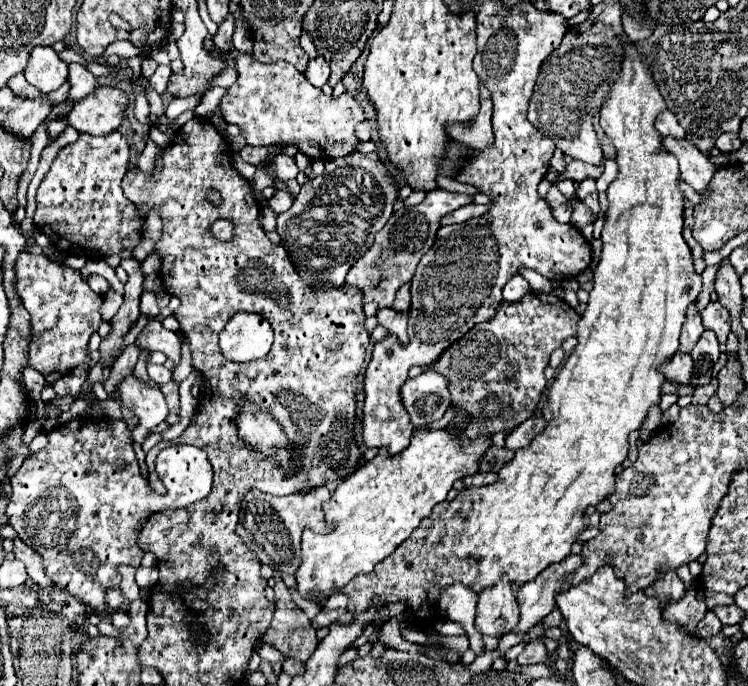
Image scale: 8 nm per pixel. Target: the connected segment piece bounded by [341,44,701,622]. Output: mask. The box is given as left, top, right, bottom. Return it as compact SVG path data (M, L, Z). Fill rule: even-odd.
M629 44L625 48L621 76L613 82L605 106L601 108L601 128L617 150L615 160L619 166L617 180L607 188L611 204L601 232L601 260L593 272L593 290L579 320L579 344L567 356L563 368L549 386L541 410L547 426L529 446L515 452L515 458L501 468L501 478L495 484L463 490L455 502L445 500L437 504L431 516L419 524L417 532L413 532L401 548L377 564L373 572L355 576L341 590L351 596L347 606L349 612L365 610L371 596L379 596L383 602L407 600L407 604L413 606L413 614L427 622L427 618L431 618L431 606L437 602L439 588L451 582L459 580L475 592L497 584L501 574L507 574L511 582L529 582L553 562L561 562L569 556L575 536L587 526L583 520L585 508L605 500L613 492L615 468L625 460L629 450L627 436L637 430L647 412L659 404L661 384L665 382L659 366L677 352L685 312L701 292L701 276L693 268L691 248L681 234L683 192L677 188L677 160L661 148L661 134L653 126L661 110L665 110L665 100L649 68L639 60L635 46Z

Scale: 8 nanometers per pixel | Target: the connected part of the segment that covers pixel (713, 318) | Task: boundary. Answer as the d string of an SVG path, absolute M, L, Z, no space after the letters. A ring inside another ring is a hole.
M709 302L709 306L701 312L701 316L703 316L703 326L705 328L713 328L713 332L717 334L717 340L721 344L725 344L727 334L731 330L729 312L719 302Z

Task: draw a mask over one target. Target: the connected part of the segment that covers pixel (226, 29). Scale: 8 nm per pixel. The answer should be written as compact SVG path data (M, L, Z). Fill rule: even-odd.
M229 14L225 18L223 24L219 24L217 36L215 36L215 44L219 50L223 52L231 52L233 50L233 32L235 32L235 16Z

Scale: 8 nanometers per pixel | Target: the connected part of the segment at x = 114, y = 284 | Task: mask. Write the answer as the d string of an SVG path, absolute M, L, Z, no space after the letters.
M91 260L91 262L87 262L85 268L81 268L83 280L87 280L91 274L105 276L114 291L124 294L124 284L118 279L115 269L109 266L105 260Z

